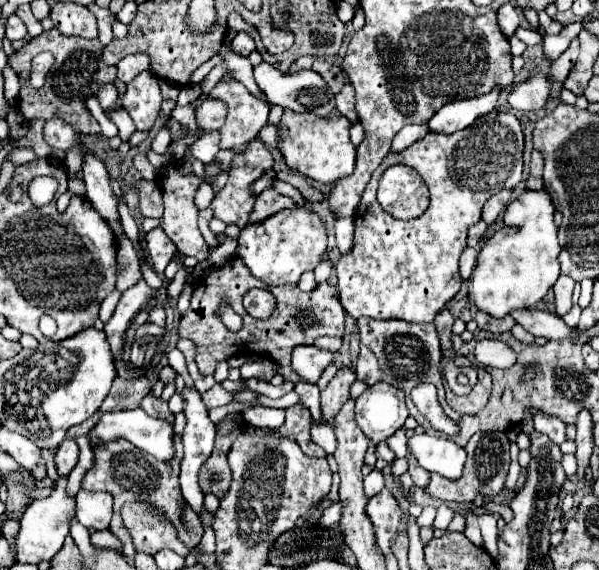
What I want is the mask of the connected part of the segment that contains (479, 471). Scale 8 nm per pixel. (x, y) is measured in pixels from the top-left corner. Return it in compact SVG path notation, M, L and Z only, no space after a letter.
M489 431L489 433L475 433L467 447L467 461L465 461L465 469L463 469L463 475L455 481L447 479L447 477L441 477L441 475L435 475L431 473L431 483L425 491L429 491L431 497L435 499L441 499L441 501L455 501L459 505L465 507L465 515L467 515L467 529L465 529L465 535L467 539L473 543L473 545L483 545L483 539L481 539L481 533L479 533L479 525L477 525L477 511L475 511L475 505L473 501L477 499L477 493L483 497L483 499L493 499L497 497L503 487L505 487L505 479L507 479L507 471L509 471L509 463L511 463L511 457L509 457L509 439L503 431Z

